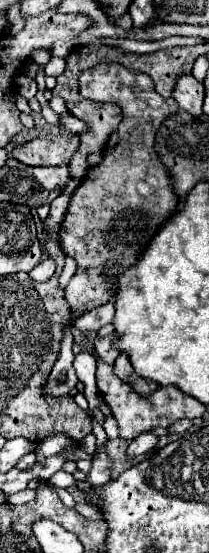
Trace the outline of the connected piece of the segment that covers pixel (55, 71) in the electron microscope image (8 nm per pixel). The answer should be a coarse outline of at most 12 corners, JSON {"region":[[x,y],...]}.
{"region":[[52,56],[45,74],[58,77],[64,72],[65,59]]}

